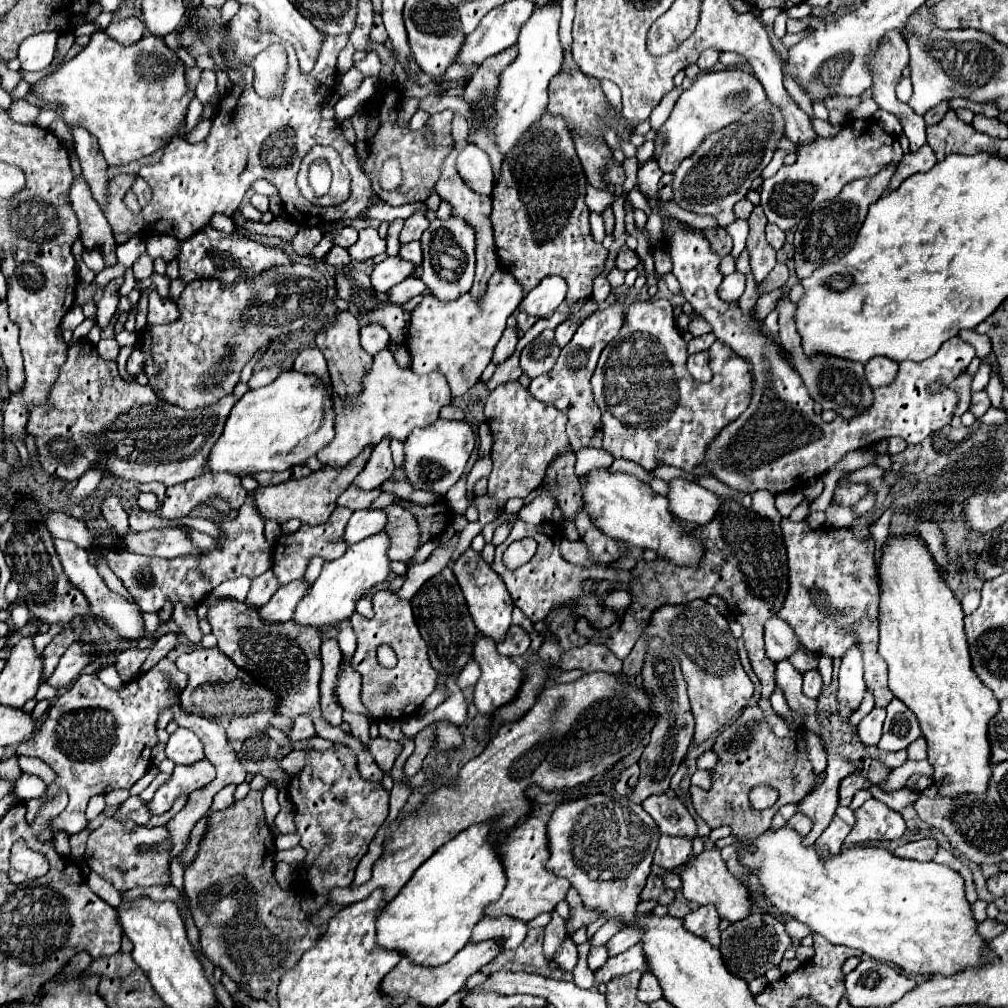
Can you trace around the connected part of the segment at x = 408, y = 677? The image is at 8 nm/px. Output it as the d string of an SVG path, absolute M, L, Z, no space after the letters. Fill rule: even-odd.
M377 591L371 597L375 615L371 619L355 613L351 617L357 649L351 657L351 667L361 675L361 701L369 715L377 721L381 719L407 719L419 711L423 701L433 693L437 673L429 663L427 645L419 635L409 601L397 597L389 591ZM389 645L397 655L397 665L385 669L377 663L377 647Z

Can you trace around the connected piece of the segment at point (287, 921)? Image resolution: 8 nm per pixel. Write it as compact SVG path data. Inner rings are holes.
M249 791L243 801L235 801L225 811L213 811L207 819L207 831L199 841L195 859L185 867L185 895L189 897L191 917L199 929L199 941L205 957L221 967L239 987L247 987L251 999L263 999L267 1003L277 1001L277 987L285 971L297 965L305 951L313 949L321 939L319 929L309 921L309 915L301 909L301 897L297 893L283 891L273 875L275 865L263 865L267 857L275 857L275 837L265 821L261 803L261 791Z

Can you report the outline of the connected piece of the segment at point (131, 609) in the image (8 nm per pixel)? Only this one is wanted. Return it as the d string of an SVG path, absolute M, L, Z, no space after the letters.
M55 539L55 549L57 549L57 555L61 559L61 565L63 565L63 571L65 575L69 577L69 581L73 581L73 585L77 589L83 591L83 595L89 599L91 603L91 611L101 619L105 621L119 637L123 639L141 639L145 629L143 629L143 619L141 619L141 609L137 609L137 605L129 603L127 599L123 599L121 595L115 595L107 589L107 585L103 583L103 579L99 577L97 569L89 563L89 553L85 549L77 549L77 545L73 545L71 541L61 541L61 539Z

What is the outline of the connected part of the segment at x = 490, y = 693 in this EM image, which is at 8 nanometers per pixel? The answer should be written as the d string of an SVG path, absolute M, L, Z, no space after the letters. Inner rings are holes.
M481 633L473 641L471 659L481 667L481 677L473 693L475 707L483 715L491 715L499 705L509 703L517 695L523 669L511 657L497 653L495 641Z

